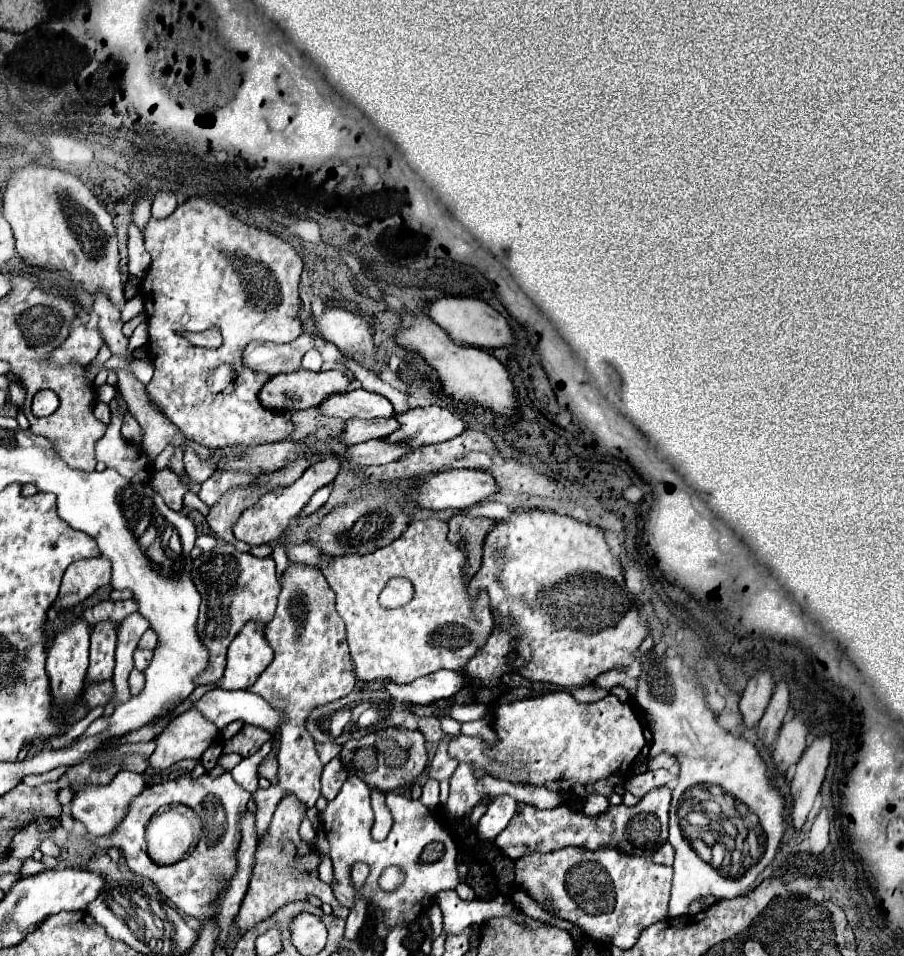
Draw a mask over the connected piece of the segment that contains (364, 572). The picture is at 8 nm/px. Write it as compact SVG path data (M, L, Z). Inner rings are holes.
M412 520L408 530L390 546L380 548L368 556L332 558L330 562L332 566L328 566L328 570L322 570L322 574L326 576L330 588L336 594L336 610L346 622L350 656L356 666L356 678L362 682L388 680L402 686L438 670L454 670L458 674L464 674L466 662L482 650L494 630L490 598L484 590L478 590L478 596L470 596L470 578L464 574L468 554L462 550L462 546L448 540L448 524L442 520ZM396 576L408 578L412 582L414 598L400 608L388 610L378 604L378 594L386 586L386 582Z

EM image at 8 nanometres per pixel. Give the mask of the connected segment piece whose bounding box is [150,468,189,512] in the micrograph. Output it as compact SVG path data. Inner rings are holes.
M167 468L155 473L150 485L169 508L176 512L182 510L184 495L189 490L188 485L183 484L179 478L167 477Z

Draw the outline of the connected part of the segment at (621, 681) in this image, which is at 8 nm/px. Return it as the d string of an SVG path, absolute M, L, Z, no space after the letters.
M610 670L610 672L604 672L596 678L596 686L604 688L604 690L610 690L614 686L624 686L630 696L634 698L634 692L636 692L636 680L630 678L624 670Z

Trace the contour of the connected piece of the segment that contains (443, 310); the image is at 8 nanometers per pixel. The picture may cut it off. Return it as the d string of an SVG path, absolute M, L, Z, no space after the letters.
M458 296L442 298L442 300L430 302L428 314L458 344L466 344L466 346L474 346L474 348L482 348L482 350L504 348L504 346L514 346L516 344L514 330L508 326L506 318L498 310L494 310L490 304L486 304L484 300L458 298Z

